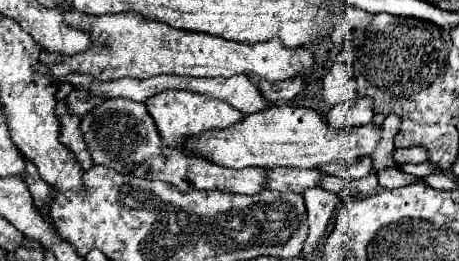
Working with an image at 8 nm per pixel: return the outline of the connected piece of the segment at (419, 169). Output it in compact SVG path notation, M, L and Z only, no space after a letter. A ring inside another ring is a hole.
M428 162L422 164L402 164L401 166L399 166L399 169L400 167L403 172L416 176L418 178L422 178L429 174L441 172L437 170L435 166L429 164Z

